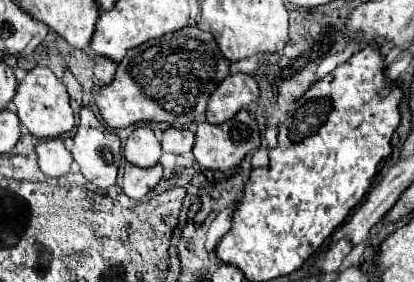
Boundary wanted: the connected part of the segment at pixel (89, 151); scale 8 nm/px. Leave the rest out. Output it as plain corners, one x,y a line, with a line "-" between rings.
81,108
81,114
79,114
79,128
77,128
77,134
73,138
73,158
75,162
79,164
81,168
81,174
93,182
97,188
101,190
107,190
109,186
115,184
117,180
117,170
119,170
119,164
121,164
121,140
119,136
105,128
105,124
101,124
95,114
91,112
91,108

